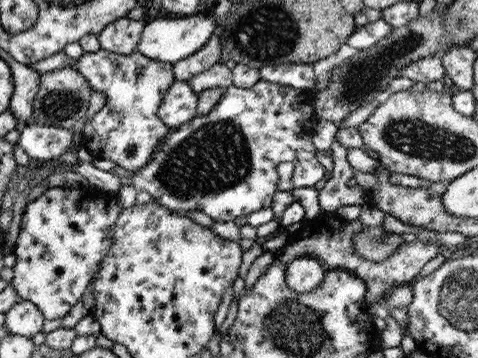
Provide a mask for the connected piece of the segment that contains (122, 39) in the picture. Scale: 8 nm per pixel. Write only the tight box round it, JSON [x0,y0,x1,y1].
[98,16,145,56]

